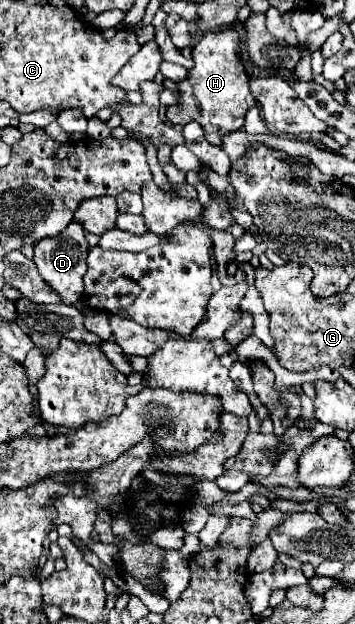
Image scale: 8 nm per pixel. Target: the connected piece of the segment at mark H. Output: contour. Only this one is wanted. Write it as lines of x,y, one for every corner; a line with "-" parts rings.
231,27
219,33
207,33
193,45
195,67
189,71
187,79
177,83
181,99
179,109
169,109
167,117
171,123
187,123
191,119
199,121
205,129
205,137
213,145
221,145
221,137
243,127
245,113
255,105
255,97
249,89
249,75
241,61
243,39

